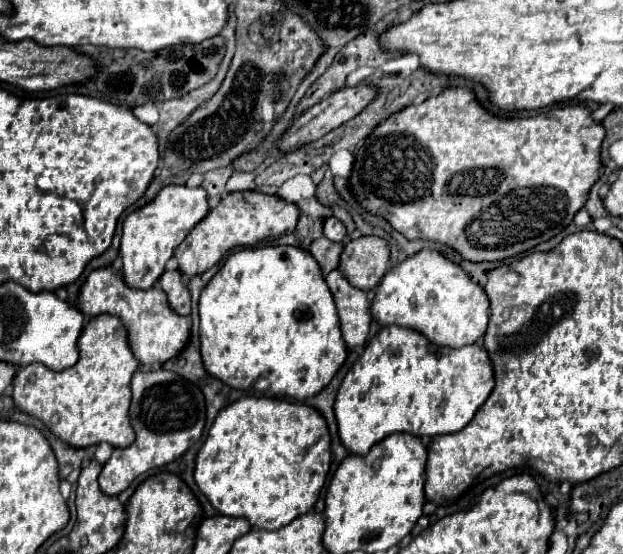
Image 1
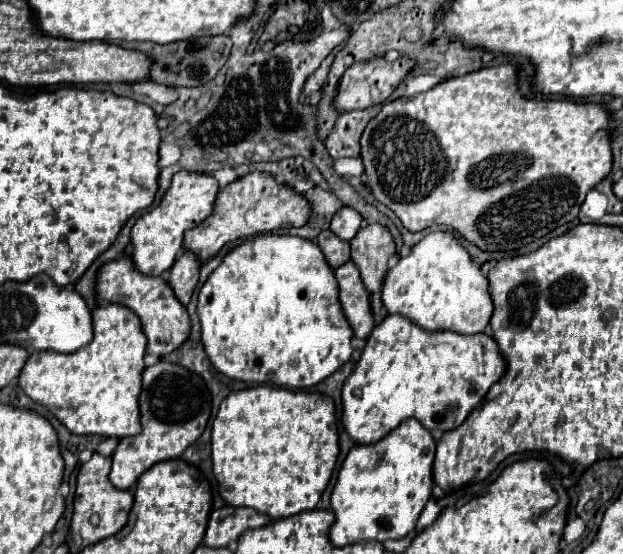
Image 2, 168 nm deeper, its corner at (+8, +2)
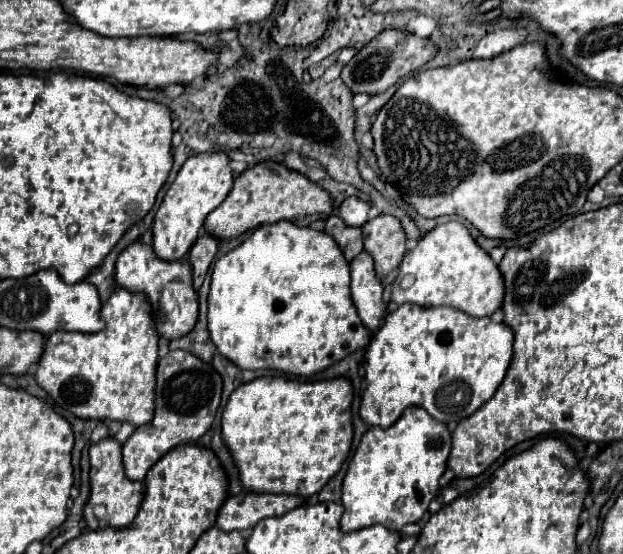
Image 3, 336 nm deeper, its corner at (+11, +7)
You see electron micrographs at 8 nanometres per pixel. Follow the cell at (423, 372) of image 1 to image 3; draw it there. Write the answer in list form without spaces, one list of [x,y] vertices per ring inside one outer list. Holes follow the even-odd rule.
[[[403,304],[389,312],[381,328],[373,334],[363,366],[365,366],[365,390],[361,394],[359,416],[371,428],[389,428],[397,422],[409,406],[425,408],[435,420],[449,424],[471,416],[483,406],[503,382],[513,356],[513,332],[503,322],[491,322],[491,318],[473,318],[455,308],[421,308]]]

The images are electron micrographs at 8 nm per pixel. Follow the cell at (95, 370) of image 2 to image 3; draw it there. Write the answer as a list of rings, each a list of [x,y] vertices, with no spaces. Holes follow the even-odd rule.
[[[117,288],[101,308],[105,328],[97,334],[53,332],[37,362],[37,384],[65,410],[81,420],[117,420],[133,426],[153,418],[157,368],[157,332],[151,310],[141,294]]]

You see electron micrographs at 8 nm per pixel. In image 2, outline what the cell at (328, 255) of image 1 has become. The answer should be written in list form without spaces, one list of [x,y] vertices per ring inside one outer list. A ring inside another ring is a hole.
[[[330,229],[322,231],[320,237],[316,239],[316,243],[320,245],[320,249],[324,251],[328,263],[332,269],[344,265],[346,261],[350,261],[350,243],[342,241],[340,237],[336,237]]]

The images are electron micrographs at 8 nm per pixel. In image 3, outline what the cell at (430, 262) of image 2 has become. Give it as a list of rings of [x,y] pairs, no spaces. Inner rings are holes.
[[[447,222],[427,232],[417,248],[405,254],[391,286],[391,300],[395,304],[409,302],[423,308],[451,306],[473,318],[483,318],[501,308],[503,280],[489,254],[477,246],[467,228],[461,222]]]

